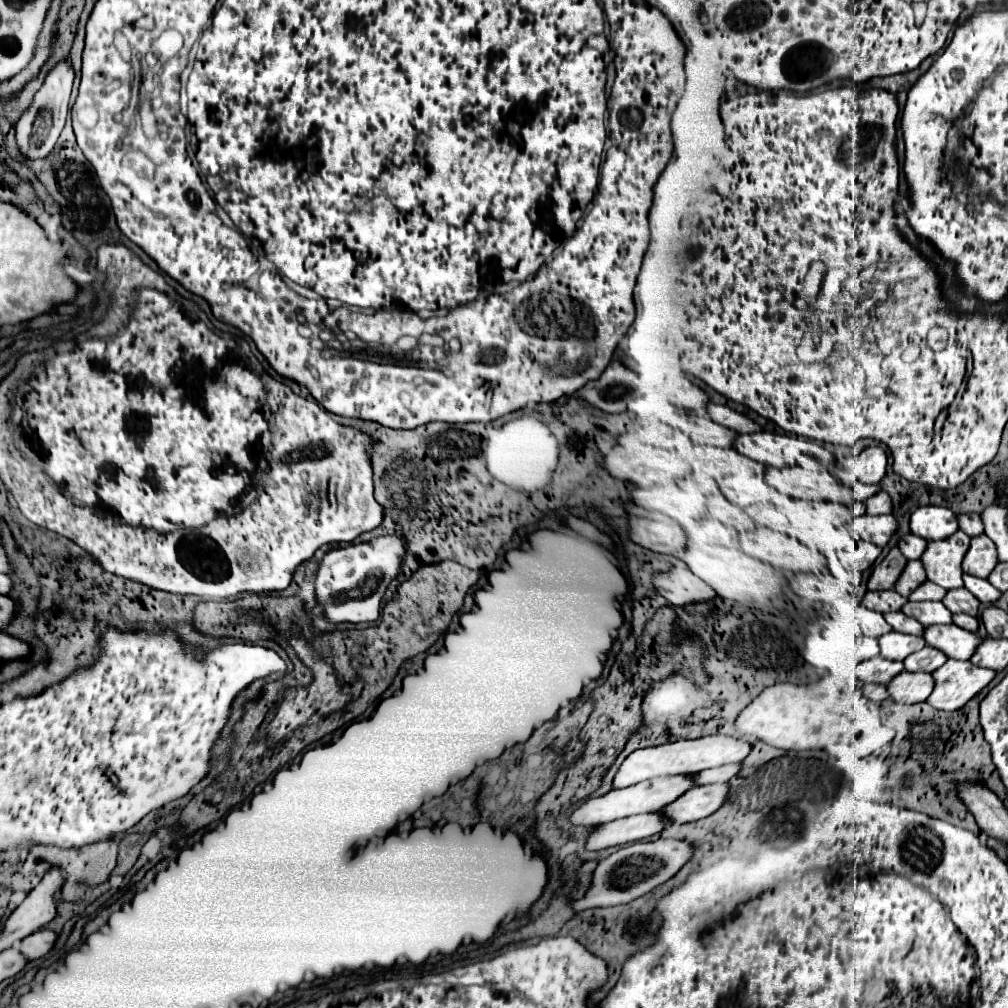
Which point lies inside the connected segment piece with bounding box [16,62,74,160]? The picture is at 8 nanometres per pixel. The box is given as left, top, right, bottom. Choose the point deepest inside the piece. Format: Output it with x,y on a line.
37,132

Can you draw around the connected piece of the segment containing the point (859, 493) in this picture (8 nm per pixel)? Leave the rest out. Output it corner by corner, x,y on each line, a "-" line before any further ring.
854,484
854,486
852,486
852,490
854,490
854,498
862,502
864,498
868,498
868,496
876,494
876,492
880,490
880,486
868,486
868,484

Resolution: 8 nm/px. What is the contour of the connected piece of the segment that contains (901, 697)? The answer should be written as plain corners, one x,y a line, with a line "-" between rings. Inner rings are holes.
900,672
888,684
888,694
894,702
916,704
924,702
932,692
932,676
928,672

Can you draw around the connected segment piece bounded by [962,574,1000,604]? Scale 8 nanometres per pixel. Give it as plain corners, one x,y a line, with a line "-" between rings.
964,574
964,586
984,604
992,604
1000,598
1000,592
984,578
976,578
976,576
970,576
970,574

